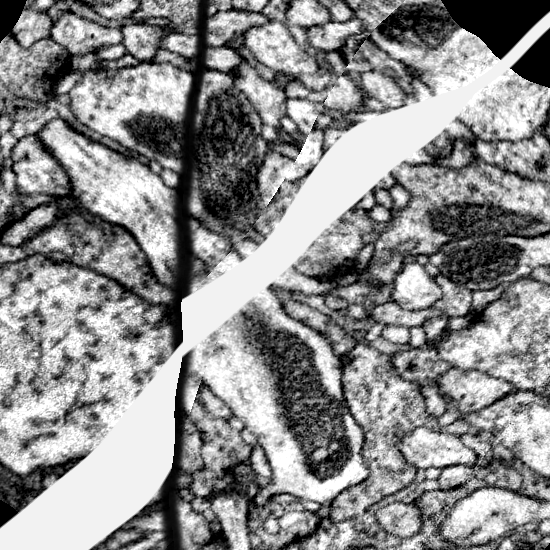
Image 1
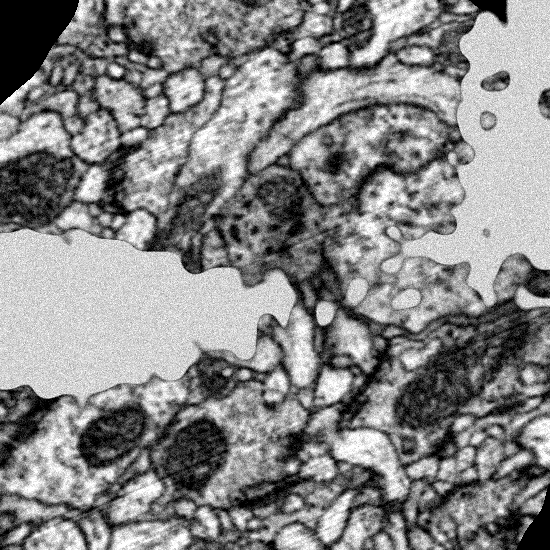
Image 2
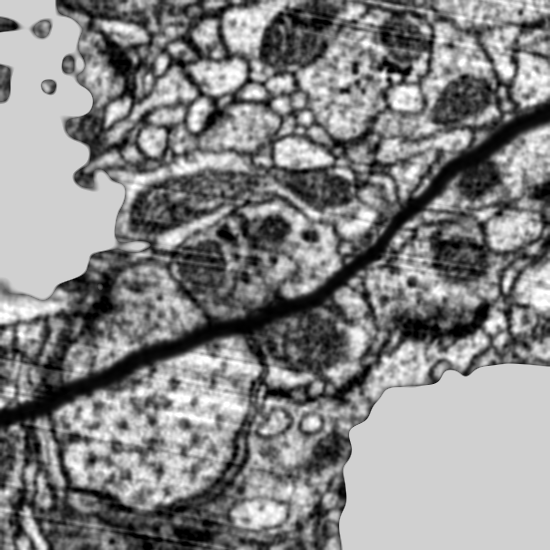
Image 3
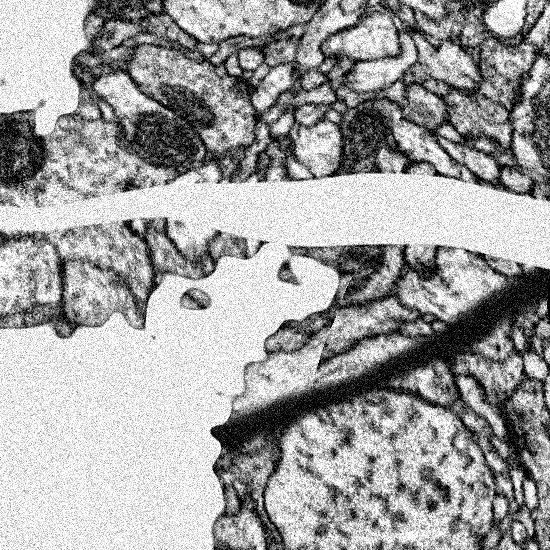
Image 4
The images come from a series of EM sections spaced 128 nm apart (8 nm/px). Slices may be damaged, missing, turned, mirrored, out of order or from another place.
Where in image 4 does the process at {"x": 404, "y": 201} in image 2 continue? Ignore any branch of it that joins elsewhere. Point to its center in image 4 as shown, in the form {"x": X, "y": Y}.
{"x": 379, "y": 512}

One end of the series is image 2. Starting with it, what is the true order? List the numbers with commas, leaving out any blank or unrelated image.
2, 3, 1, 4

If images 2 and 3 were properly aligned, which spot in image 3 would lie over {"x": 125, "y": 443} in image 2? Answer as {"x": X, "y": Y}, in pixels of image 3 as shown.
{"x": 480, "y": 193}

